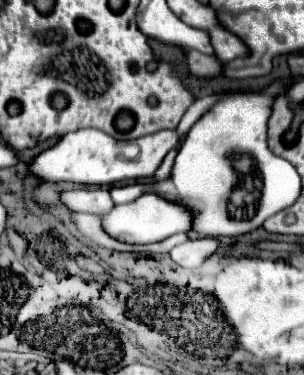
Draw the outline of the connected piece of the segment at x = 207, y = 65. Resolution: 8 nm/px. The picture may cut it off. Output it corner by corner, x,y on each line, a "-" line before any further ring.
190,51
186,57
188,71
198,75
198,77
208,77
208,75
218,75
222,71
222,63
214,55
204,55
198,51

